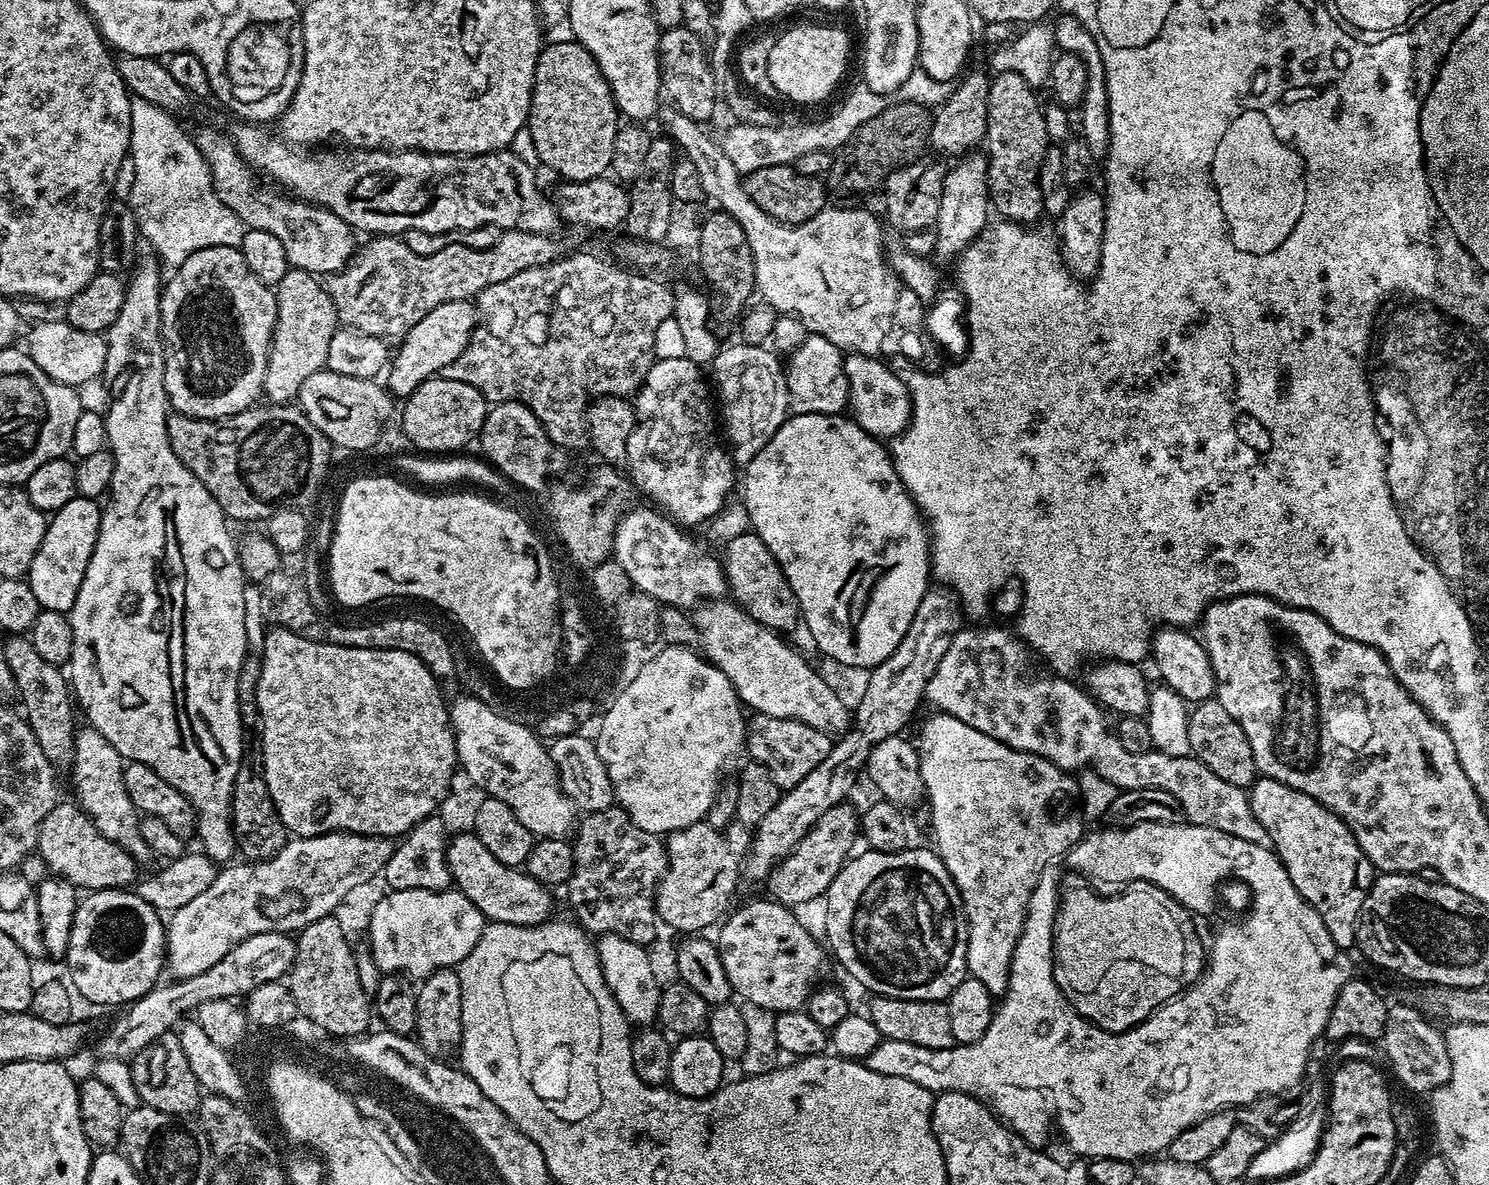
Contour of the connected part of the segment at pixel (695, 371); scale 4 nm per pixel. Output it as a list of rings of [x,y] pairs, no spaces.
[[[683,354],[657,359],[646,374],[640,391],[635,393],[636,425],[628,443],[627,475],[637,489],[649,496],[657,509],[663,510],[681,526],[688,524],[707,525],[729,503],[732,483],[737,483],[738,472],[729,449],[718,435],[718,416],[714,411],[714,400],[708,397],[709,381],[702,373],[701,365]]]

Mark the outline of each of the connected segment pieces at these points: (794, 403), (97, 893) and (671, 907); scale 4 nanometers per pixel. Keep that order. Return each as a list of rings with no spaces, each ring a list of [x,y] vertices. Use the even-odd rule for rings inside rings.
[[[809,335],[786,360],[791,411],[795,415],[826,414],[835,416],[848,406],[848,379],[844,369],[845,353],[834,342],[821,336]]]
[[[98,888],[87,893],[79,901],[74,914],[74,926],[70,930],[70,946],[66,957],[71,987],[81,992],[92,1004],[120,1004],[127,1006],[142,998],[151,988],[157,987],[160,974],[165,971],[166,924],[146,901],[135,896],[132,890],[122,888]]]
[[[704,820],[681,831],[669,833],[665,841],[668,866],[656,890],[656,913],[659,921],[670,924],[680,934],[698,934],[713,923],[714,926],[731,907],[729,904],[738,882],[740,883],[743,858],[750,846],[751,837],[751,831],[739,822],[733,822],[721,830]]]

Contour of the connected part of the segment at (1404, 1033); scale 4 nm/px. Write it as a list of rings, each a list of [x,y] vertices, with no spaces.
[[[1403,1002],[1389,1003],[1382,1037],[1384,1052],[1392,1072],[1412,1092],[1431,1094],[1450,1078],[1450,1056],[1446,1050],[1444,1032],[1414,1006]]]

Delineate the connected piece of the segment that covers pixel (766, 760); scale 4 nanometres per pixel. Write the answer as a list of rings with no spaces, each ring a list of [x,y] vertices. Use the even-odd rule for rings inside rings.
[[[756,714],[746,724],[746,752],[752,755],[749,757],[755,763],[764,764],[766,770],[770,770],[774,782],[782,790],[798,785],[806,774],[830,754],[833,743],[829,733],[814,730],[814,726],[806,726],[806,722],[790,718],[770,718]]]

